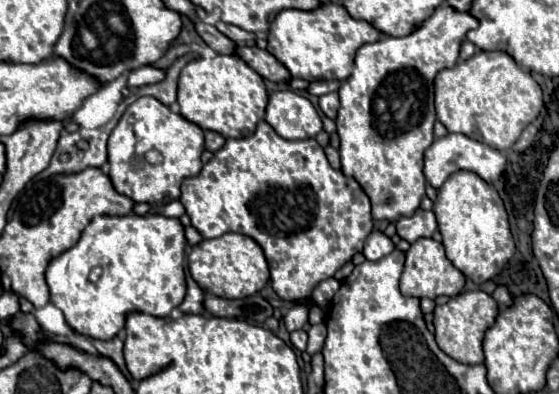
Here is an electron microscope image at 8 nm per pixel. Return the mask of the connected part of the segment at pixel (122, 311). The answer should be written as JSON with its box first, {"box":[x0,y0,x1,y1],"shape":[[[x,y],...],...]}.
{"box":[45,213,187,339],"shape":[[[129,213],[129,215],[123,215],[123,217],[109,217],[109,215],[101,215],[101,217],[95,217],[81,233],[81,239],[65,253],[57,255],[55,259],[51,259],[47,271],[45,271],[45,277],[47,277],[47,285],[49,285],[49,291],[51,291],[51,303],[63,311],[65,315],[65,321],[69,323],[71,329],[75,329],[77,333],[81,335],[87,335],[87,337],[93,337],[93,339],[113,339],[123,327],[125,327],[125,317],[133,311],[139,311],[139,313],[149,313],[153,317],[167,317],[177,305],[181,305],[183,297],[185,297],[185,273],[183,273],[183,261],[185,261],[185,245],[187,245],[187,239],[185,239],[185,233],[183,233],[183,225],[179,223],[179,219],[171,219],[171,217],[165,217],[165,215],[145,215],[145,217],[139,217],[135,213]]]}

